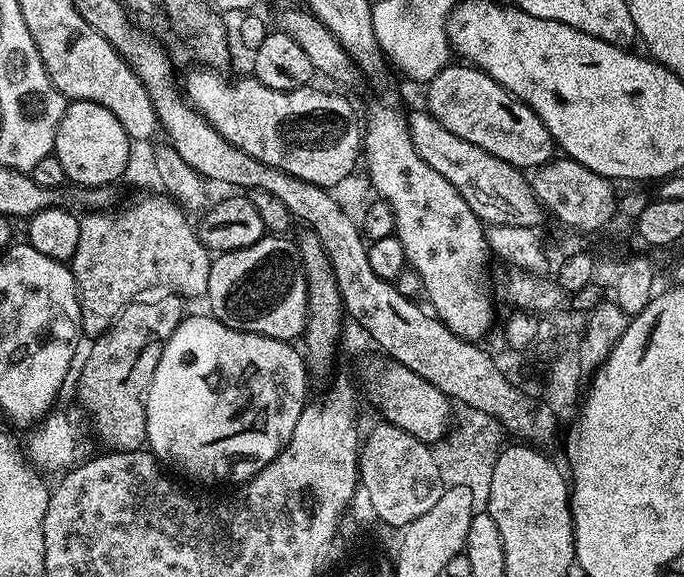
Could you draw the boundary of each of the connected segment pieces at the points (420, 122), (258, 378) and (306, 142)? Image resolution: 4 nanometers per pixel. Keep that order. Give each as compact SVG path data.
M426 110L409 111L406 119L414 150L418 150L418 158L422 158L422 162L426 162L433 170L438 170L438 174L442 174L442 178L446 178L446 182L450 182L450 186L454 186L454 190L458 190L458 194L466 198L470 210L474 210L476 217L484 221L485 225L506 224L535 229L541 227L540 223L546 220L546 213L540 199L534 194L529 177L521 169L494 158L494 154L474 146L474 142L466 142L466 138L458 138L458 134L450 134L450 130L446 130L446 126L442 126L442 122L438 122Z
M205 314L205 316L185 315L183 322L174 330L174 334L170 334L170 338L162 350L162 358L158 358L158 370L154 370L154 378L150 382L148 394L144 398L144 405L146 406L146 434L148 435L146 444L152 455L160 461L161 465L167 466L169 469L171 469L170 467L177 468L178 471L185 472L190 479L205 480L208 484L239 486L245 480L254 478L254 474L258 474L258 470L266 467L284 449L286 442L290 442L290 434L294 430L294 422L298 412L296 391L300 388L302 356L297 349L295 352L292 348L295 347L291 343L275 340L269 336L259 336L253 332L235 332L230 326L226 326L221 320L217 320L211 314Z
M207 66L193 67L193 72L188 77L183 77L182 92L189 104L192 105L196 111L200 112L206 118L206 122L210 122L210 126L214 126L214 130L218 130L218 134L222 138L242 150L246 154L253 156L255 160L260 160L263 164L274 166L278 170L282 170L286 174L290 174L294 178L302 178L306 182L316 184L319 188L331 189L332 186L341 182L347 176L353 175L357 171L358 161L362 156L362 128L358 123L356 125L356 112L352 109L352 104L344 96L335 96L332 92L323 92L317 86L309 86L306 88L296 88L292 92L283 92L282 90L270 90L270 86L262 86L262 82L258 82L255 78L247 78L248 80L232 80L228 81L224 74L213 70Z

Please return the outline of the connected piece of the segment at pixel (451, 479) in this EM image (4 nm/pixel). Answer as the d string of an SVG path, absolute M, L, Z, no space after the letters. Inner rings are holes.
M469 404L461 405L456 412L457 424L452 433L431 445L434 462L437 463L439 477L445 487L468 486L475 490L479 503L487 503L490 494L490 481L494 465L504 448L504 431L498 420L486 410L479 410Z

